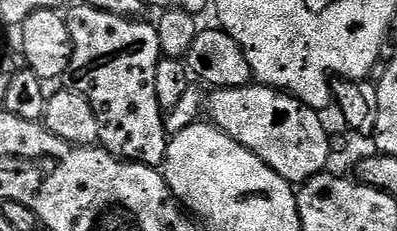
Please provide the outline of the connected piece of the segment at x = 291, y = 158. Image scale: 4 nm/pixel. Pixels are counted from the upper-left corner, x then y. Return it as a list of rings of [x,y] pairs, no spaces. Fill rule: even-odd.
[[[252,82],[246,88],[211,91],[208,116],[215,128],[252,150],[252,154],[256,154],[269,168],[276,170],[280,178],[292,185],[301,186],[313,176],[323,175],[327,171],[326,163],[332,160],[329,150],[332,136],[330,132],[326,133],[318,117],[321,115],[276,88]]]

